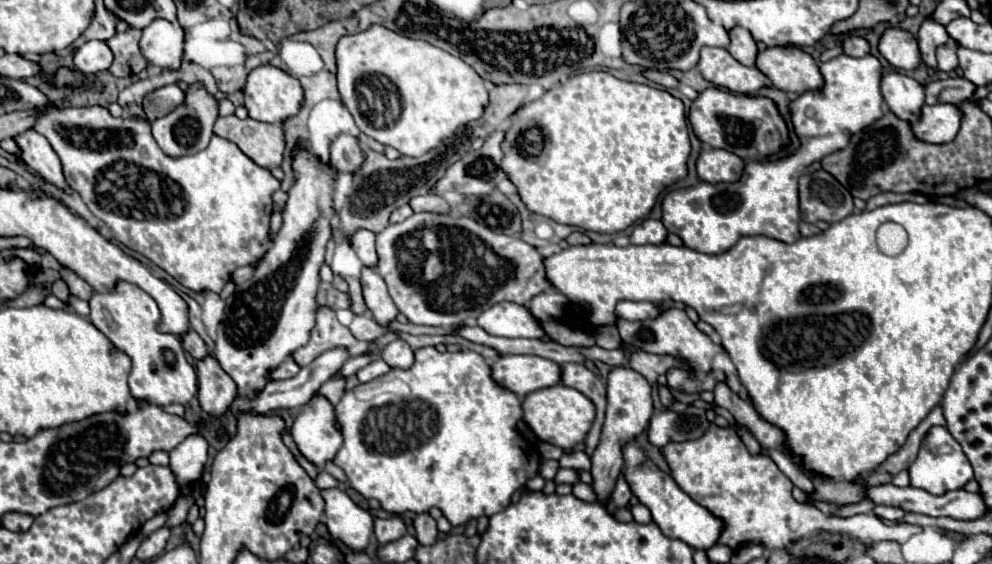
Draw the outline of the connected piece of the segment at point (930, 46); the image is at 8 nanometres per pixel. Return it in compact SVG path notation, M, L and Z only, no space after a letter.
M928 15L928 17L922 21L920 33L918 33L918 45L920 45L922 61L924 61L928 67L936 69L936 55L934 55L934 53L936 53L936 47L938 47L938 45L946 43L946 39L950 39L950 37L946 35L944 25L936 23L936 21L932 19L932 15Z

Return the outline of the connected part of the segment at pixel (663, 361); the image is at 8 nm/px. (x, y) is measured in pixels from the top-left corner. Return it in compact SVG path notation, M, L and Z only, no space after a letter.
M634 351L630 353L630 367L634 371L638 371L640 375L644 375L652 385L656 383L656 379L666 373L666 369L674 367L680 363L670 357L670 355L652 355L652 353L644 353L644 351Z

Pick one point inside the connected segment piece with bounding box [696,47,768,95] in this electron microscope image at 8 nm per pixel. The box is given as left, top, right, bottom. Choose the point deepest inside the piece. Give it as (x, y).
(717, 65)

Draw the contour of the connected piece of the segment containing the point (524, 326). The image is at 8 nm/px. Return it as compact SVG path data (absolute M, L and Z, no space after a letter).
M498 303L486 309L478 317L478 325L490 333L500 337L528 337L528 339L542 339L546 331L542 329L540 321L532 315L532 311L518 303Z

